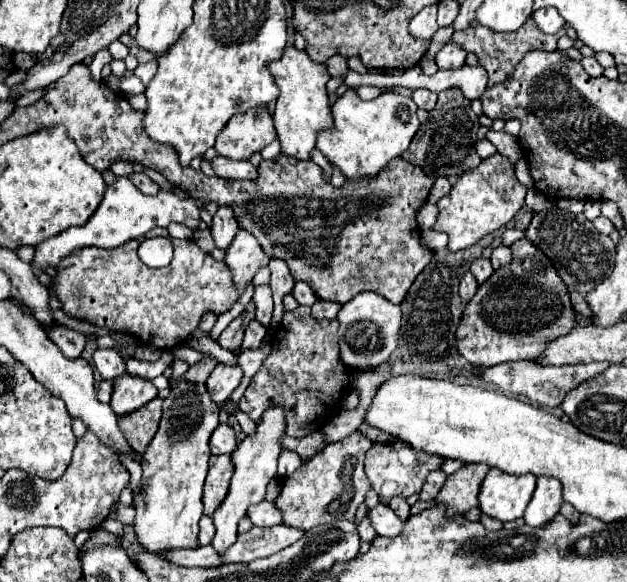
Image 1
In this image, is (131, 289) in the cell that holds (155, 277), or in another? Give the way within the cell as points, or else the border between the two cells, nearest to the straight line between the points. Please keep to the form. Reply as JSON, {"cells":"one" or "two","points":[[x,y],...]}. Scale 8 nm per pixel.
{"cells":"one","points":[[144,289]]}

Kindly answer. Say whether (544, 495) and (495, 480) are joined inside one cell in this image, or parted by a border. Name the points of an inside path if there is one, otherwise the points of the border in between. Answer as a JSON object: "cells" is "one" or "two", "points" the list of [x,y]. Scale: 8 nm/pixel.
{"cells":"two","points":[[523,518],[525,510],[527,509],[527,506],[529,505],[529,502],[533,497],[533,492],[536,488],[536,477]]}

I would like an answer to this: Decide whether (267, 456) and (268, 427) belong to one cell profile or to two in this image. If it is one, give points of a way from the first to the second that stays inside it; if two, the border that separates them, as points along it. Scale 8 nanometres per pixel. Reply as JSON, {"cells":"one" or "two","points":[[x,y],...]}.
{"cells":"one","points":[[268,442]]}

